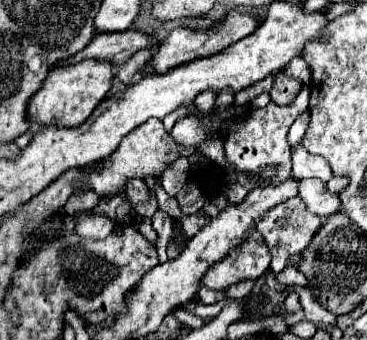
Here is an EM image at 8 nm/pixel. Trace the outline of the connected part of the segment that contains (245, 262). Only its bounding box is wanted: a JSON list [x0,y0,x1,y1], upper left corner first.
[200,232,270,290]

